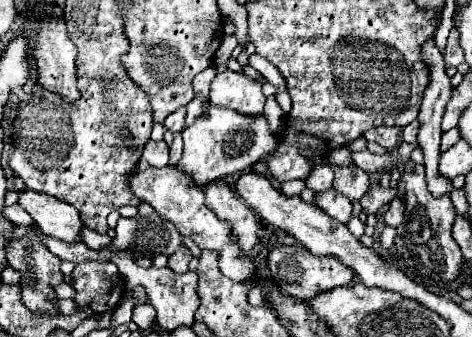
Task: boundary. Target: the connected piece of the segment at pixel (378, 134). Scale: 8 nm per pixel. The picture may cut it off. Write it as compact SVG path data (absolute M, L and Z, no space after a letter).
M401 126L372 128L363 134L368 142L376 142L387 149L392 149L401 144Z

